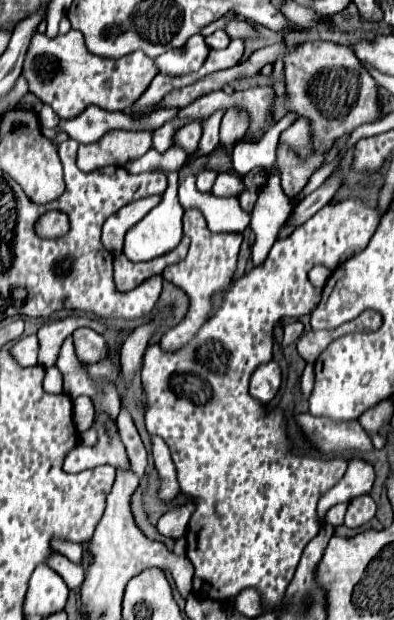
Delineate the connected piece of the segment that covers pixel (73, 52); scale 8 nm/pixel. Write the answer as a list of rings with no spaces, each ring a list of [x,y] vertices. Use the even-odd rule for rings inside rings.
[[[70,30],[68,34],[56,36],[52,40],[36,32],[26,54],[22,74],[28,80],[30,92],[44,104],[52,106],[52,110],[62,120],[68,120],[76,118],[90,104],[108,112],[130,110],[132,104],[146,92],[152,78],[158,74],[158,66],[152,58],[144,56],[144,52],[132,52],[120,60],[108,60],[90,54],[84,44],[84,36],[80,36],[76,30]]]

